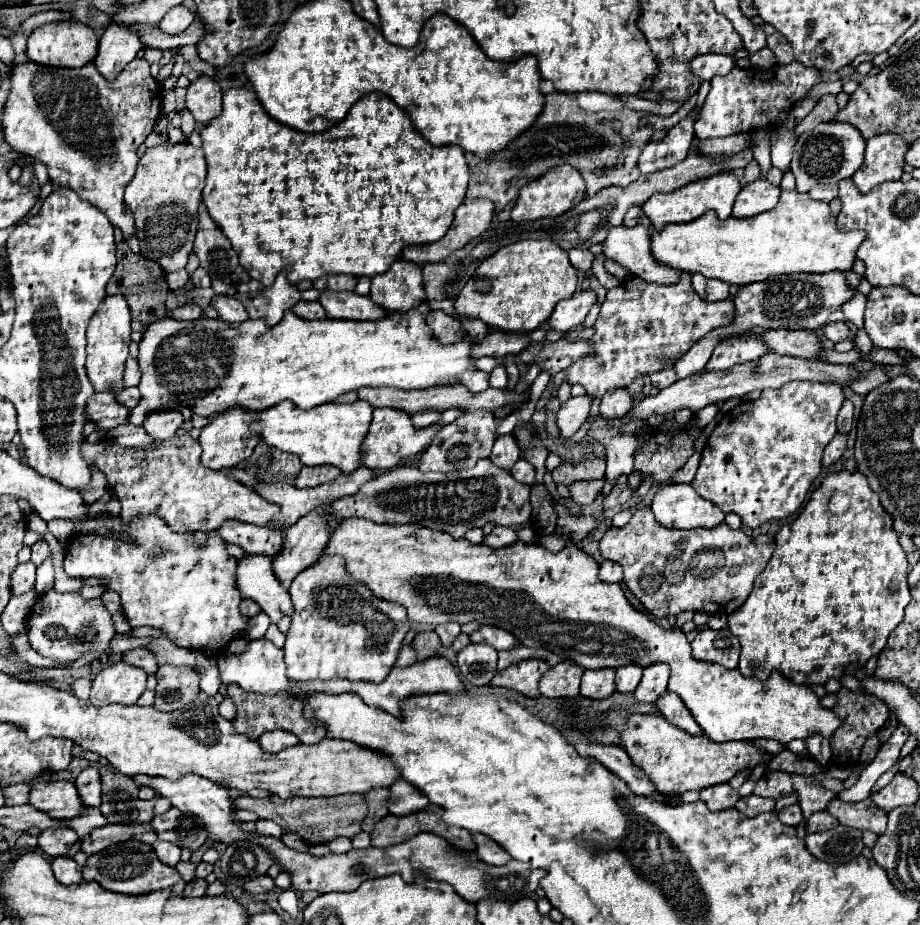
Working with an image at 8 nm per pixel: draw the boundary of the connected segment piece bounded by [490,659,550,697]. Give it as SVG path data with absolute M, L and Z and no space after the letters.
M526 659L520 663L510 665L508 669L496 673L496 677L490 681L494 687L506 687L514 689L526 697L538 697L538 681L548 671L548 663L542 659Z

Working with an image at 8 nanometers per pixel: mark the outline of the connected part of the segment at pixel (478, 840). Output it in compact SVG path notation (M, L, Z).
M472 833L472 839L476 843L474 853L478 861L486 865L506 865L510 861L508 853L504 853L504 849L500 849L500 845L496 845L490 837L484 837L482 833Z

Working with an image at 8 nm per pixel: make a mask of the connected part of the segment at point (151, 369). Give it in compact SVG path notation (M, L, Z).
M422 303L406 313L392 313L380 321L308 321L296 317L292 311L284 313L282 321L268 327L264 319L248 319L244 323L228 323L222 319L200 317L196 321L178 321L164 317L148 325L142 333L138 363L142 369L142 381L138 385L142 399L138 407L128 413L132 425L142 425L148 413L160 407L182 409L188 407L192 413L202 417L214 417L234 407L246 411L264 411L282 401L292 401L300 409L312 409L322 403L334 401L338 395L358 391L362 387L398 387L398 389L430 389L440 385L444 379L462 383L472 393L488 389L490 375L472 367L470 349L472 339L466 337L460 345L440 345L426 325L428 305Z

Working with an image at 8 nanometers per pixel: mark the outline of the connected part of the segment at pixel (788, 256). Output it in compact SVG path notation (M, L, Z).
M782 191L780 201L774 209L764 211L752 219L728 217L720 221L716 213L708 211L702 217L688 223L668 225L664 231L652 231L652 253L656 261L682 269L688 273L702 273L734 285L748 285L754 281L768 281L770 277L788 273L828 273L828 271L850 271L856 259L856 249L866 239L864 231L838 231L836 217L830 221L830 207L826 201L814 201L808 193Z

